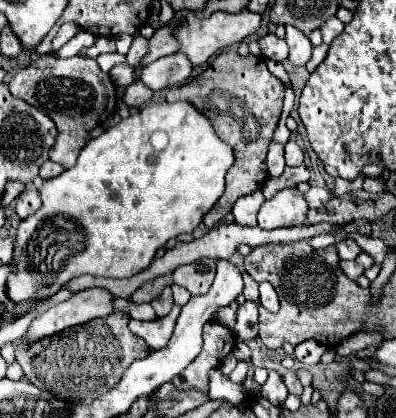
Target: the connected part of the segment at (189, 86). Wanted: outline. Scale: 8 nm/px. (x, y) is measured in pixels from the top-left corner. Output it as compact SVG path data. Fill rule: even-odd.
M236 49L222 51L210 63L210 67L200 73L196 79L172 87L166 93L166 101L190 101L196 109L210 117L216 127L216 133L236 149L236 161L226 175L226 191L218 199L218 203L204 215L206 227L214 227L224 215L232 211L232 205L250 193L262 189L268 179L266 167L266 153L268 145L272 143L272 133L278 125L282 113L282 81L276 79L262 57L240 57ZM216 91L216 93L212 93ZM222 91L222 93L220 93Z

